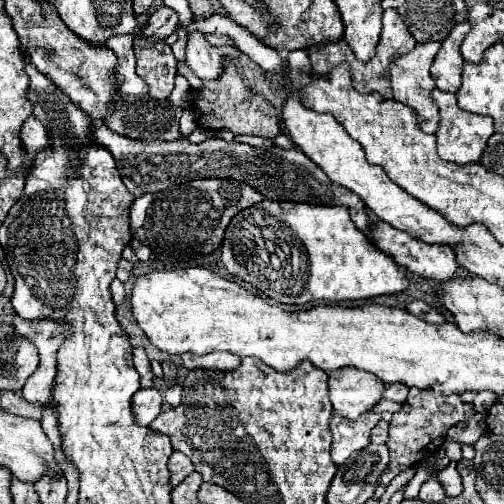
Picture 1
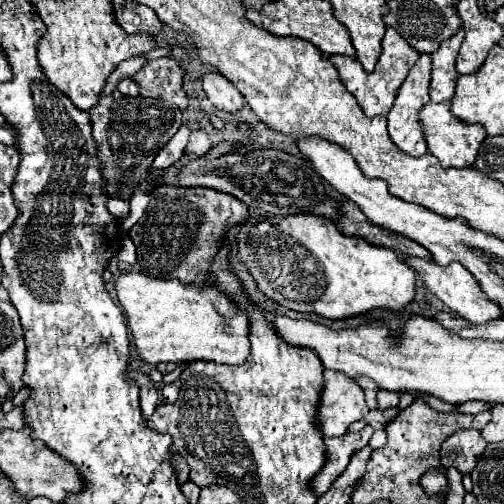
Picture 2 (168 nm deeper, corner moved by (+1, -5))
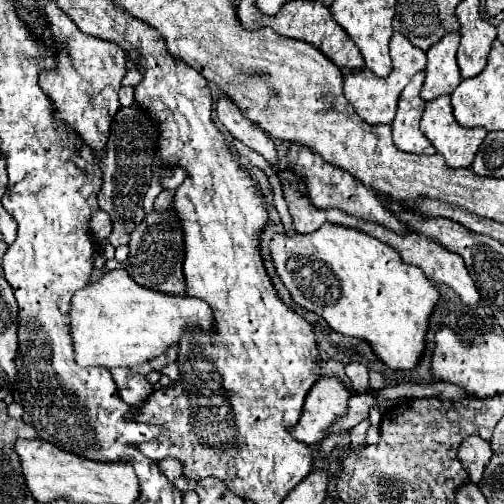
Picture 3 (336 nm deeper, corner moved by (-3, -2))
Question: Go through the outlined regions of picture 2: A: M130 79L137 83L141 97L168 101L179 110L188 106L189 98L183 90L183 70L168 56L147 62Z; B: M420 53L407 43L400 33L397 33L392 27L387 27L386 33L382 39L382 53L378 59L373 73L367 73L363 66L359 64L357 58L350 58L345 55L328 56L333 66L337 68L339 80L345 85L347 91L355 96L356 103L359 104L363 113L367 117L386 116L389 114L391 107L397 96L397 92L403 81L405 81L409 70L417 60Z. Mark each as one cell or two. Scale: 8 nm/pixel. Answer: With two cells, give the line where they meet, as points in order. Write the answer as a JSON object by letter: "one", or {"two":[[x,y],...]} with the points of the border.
{"A":"one","B":"one"}

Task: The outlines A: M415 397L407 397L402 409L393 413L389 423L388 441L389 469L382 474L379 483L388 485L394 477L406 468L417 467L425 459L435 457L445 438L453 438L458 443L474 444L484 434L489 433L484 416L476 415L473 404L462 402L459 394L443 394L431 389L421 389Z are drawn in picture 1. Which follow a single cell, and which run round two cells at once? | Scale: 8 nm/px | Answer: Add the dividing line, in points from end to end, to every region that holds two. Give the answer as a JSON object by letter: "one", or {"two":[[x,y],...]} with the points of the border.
{"A":{"two":[[476,415],[455,423],[447,431],[447,436]]}}

